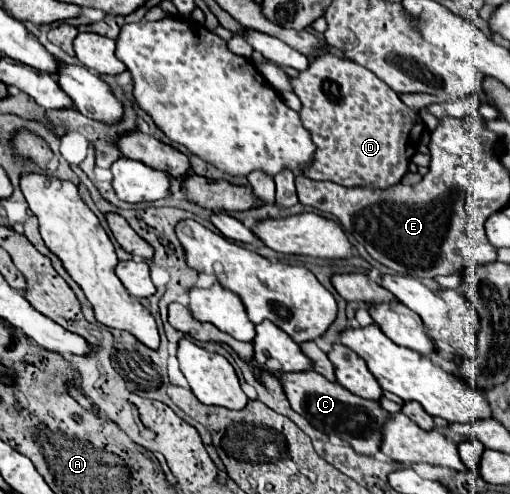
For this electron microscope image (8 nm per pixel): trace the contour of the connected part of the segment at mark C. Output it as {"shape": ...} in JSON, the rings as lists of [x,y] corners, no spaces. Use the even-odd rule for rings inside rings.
{"shape":[[[302,371],[302,373],[284,373],[280,377],[286,397],[292,405],[292,409],[300,415],[304,415],[316,429],[338,435],[342,441],[346,441],[356,453],[360,455],[376,455],[382,445],[382,431],[388,423],[390,413],[380,407],[378,401],[362,399],[348,389],[344,389],[340,383],[332,383],[326,377],[322,377],[316,371]]]}

